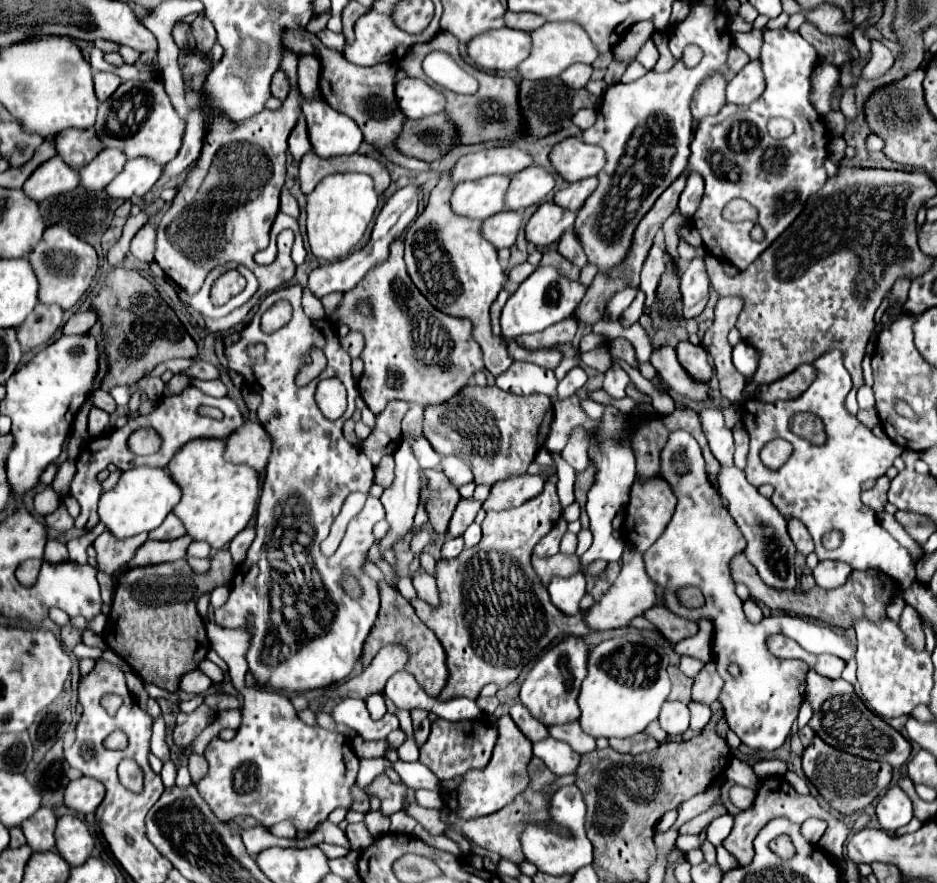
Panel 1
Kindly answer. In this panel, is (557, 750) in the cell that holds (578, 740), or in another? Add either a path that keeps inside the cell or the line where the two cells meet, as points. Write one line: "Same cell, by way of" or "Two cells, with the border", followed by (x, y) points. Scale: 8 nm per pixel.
Two cells, with the border (549, 736), (558, 741), (565, 741), (581, 756)

